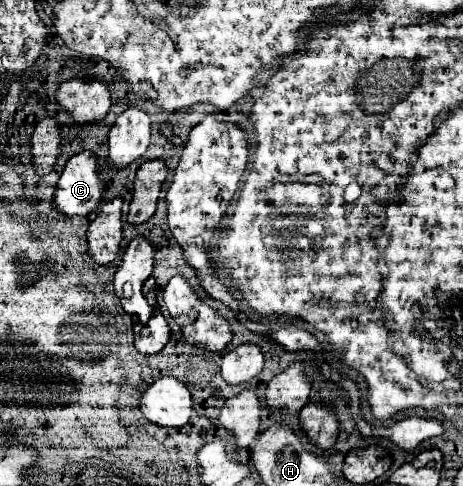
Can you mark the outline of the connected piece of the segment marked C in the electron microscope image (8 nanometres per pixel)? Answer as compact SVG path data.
M84 150L66 162L54 194L56 208L68 216L88 216L104 202L108 184L100 178L98 156Z

